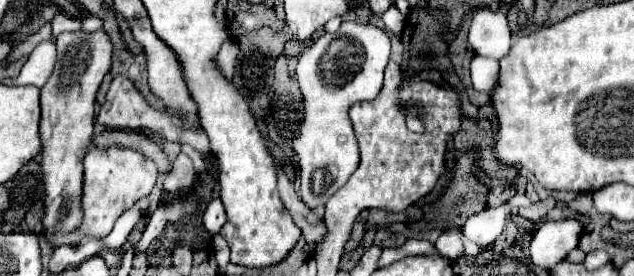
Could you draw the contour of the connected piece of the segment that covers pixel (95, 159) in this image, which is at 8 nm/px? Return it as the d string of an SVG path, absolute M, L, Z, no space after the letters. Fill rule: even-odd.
M92 147L84 159L84 221L72 237L52 239L50 245L58 247L64 243L76 243L82 233L98 237L108 235L114 221L138 199L146 197L152 191L156 179L158 179L156 165L142 153L124 147L108 147L108 149Z

